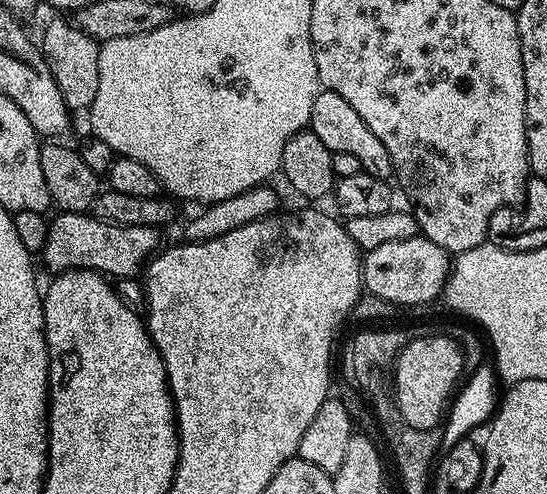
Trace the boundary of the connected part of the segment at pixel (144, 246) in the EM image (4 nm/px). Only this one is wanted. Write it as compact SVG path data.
M59 212L56 217L50 221L41 253L43 264L51 274L68 268L89 268L108 278L131 278L160 247L160 233L149 226L106 224L87 212Z

